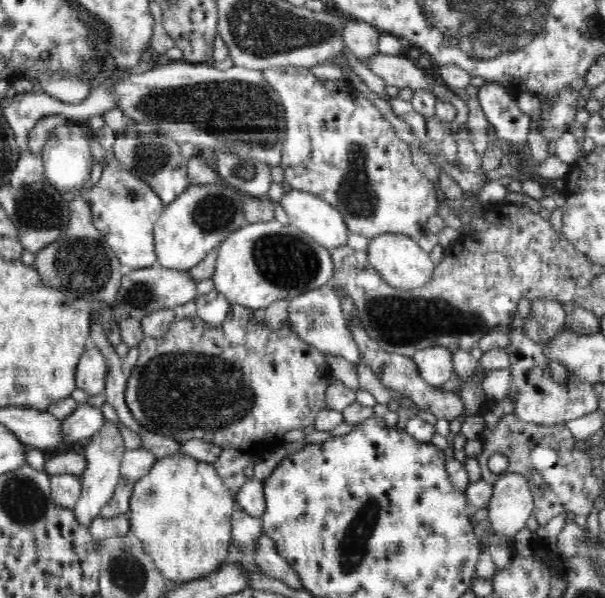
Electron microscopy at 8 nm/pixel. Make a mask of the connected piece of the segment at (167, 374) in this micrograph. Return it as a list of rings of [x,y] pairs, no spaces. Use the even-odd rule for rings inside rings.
[[[233,303],[230,305],[227,318],[223,320],[224,322],[221,325],[208,324],[196,314],[191,318],[174,320],[171,328],[169,328],[169,332],[162,338],[145,337],[143,342],[138,344],[140,355],[127,381],[125,400],[131,414],[142,428],[176,440],[178,443],[188,442],[189,440],[203,440],[222,448],[247,448],[253,442],[281,438],[289,430],[302,430],[306,426],[314,424],[317,414],[323,409],[327,409],[325,390],[329,386],[332,368],[328,365],[326,355],[313,348],[313,346],[301,341],[297,337],[297,334],[295,334],[295,331],[290,328],[289,324],[282,326],[280,330],[273,331],[269,329],[269,326],[265,325],[264,320],[257,321],[253,317],[253,312],[254,309]]]

